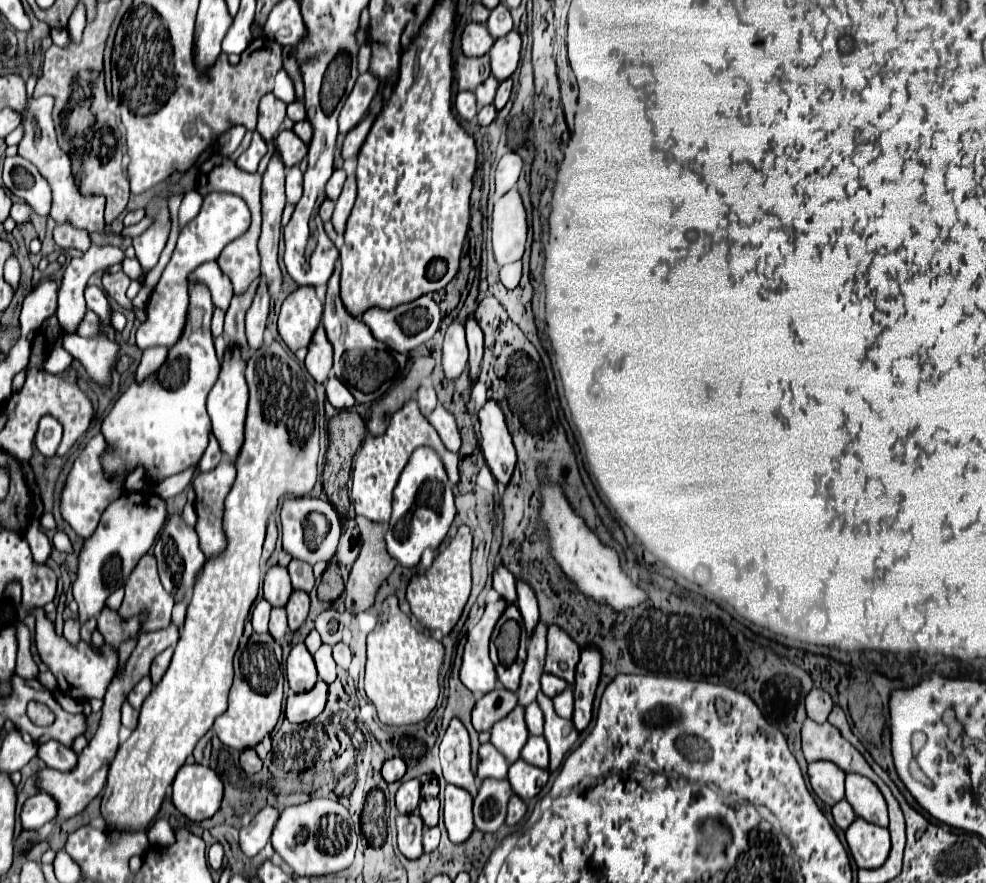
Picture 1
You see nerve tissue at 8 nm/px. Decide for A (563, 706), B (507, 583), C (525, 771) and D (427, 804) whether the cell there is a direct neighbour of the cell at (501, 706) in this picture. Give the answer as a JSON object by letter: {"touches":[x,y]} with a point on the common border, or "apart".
{"A":"apart","B":"apart","C":"apart","D":"apart"}

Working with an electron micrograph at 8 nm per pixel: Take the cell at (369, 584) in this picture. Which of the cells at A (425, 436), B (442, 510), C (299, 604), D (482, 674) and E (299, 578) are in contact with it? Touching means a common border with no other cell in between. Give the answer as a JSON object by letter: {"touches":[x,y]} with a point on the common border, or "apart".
{"A":{"touches":[371,519]},"B":{"touches":[392,557]},"C":"apart","D":"apart","E":"apart"}

